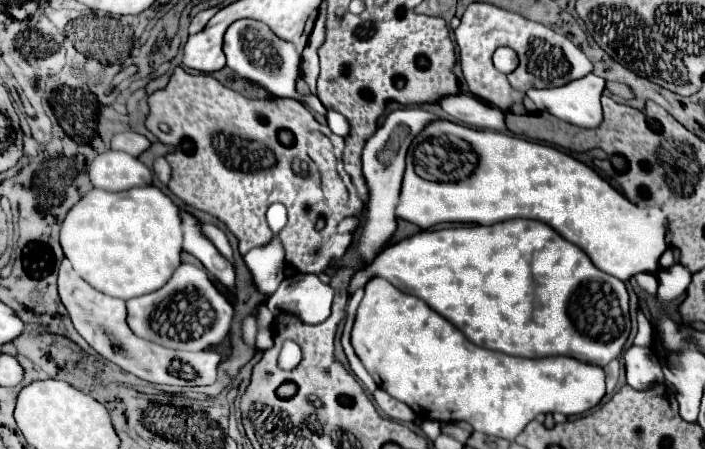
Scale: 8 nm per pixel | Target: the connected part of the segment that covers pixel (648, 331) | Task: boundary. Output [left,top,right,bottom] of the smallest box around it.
[634,311,652,347]

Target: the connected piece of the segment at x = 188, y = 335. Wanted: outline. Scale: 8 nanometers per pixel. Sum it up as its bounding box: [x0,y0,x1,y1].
[126,263,234,351]

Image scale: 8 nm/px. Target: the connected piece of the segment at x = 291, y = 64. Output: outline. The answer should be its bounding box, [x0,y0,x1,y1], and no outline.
[224,19,326,115]

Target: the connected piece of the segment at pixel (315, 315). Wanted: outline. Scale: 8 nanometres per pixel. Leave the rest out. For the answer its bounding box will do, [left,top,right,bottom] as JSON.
[266,275,333,325]

